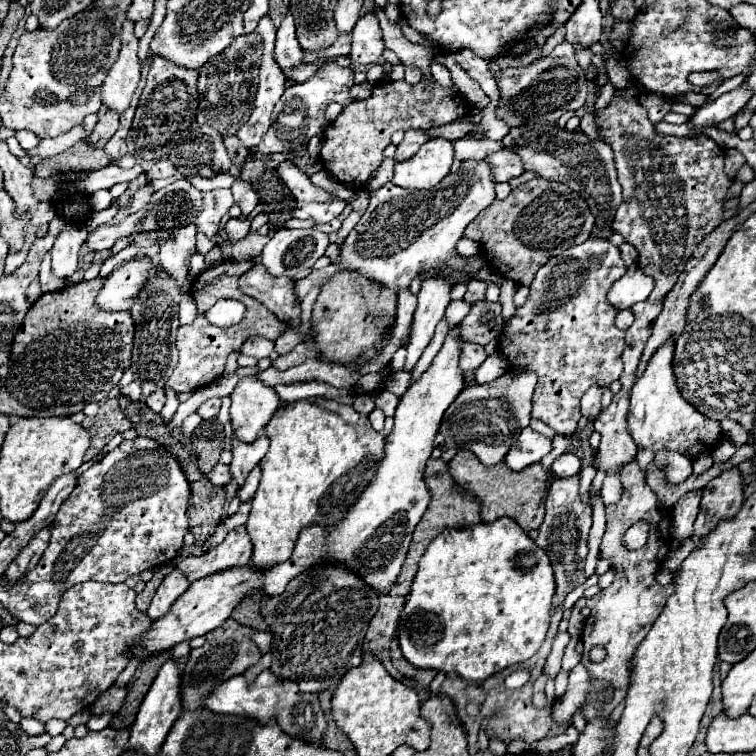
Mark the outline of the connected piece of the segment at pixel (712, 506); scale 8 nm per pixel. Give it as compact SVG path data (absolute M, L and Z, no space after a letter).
M731 468L723 472L719 478L711 480L705 486L701 510L695 520L693 530L693 544L699 548L709 532L717 528L721 520L731 520L737 516L743 504L743 486L741 486L741 474L737 468Z

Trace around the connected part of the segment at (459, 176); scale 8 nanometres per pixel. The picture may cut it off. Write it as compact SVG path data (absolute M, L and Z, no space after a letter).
M473 158L463 160L457 172L445 176L445 180L431 190L403 190L397 188L393 182L387 182L377 190L369 190L369 206L361 216L361 220L357 222L357 226L349 232L349 236L343 242L341 264L369 276L371 280L377 280L379 284L389 286L395 292L399 288L407 288L415 276L421 276L429 270L443 266L465 270L471 276L485 264L485 260L481 256L473 256L473 258L457 256L455 244L463 236L465 226L493 200L495 200L495 180L487 160L479 160L479 162Z

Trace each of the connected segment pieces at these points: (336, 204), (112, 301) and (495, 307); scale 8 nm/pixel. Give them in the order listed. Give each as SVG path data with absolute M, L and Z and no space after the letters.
M327 200L323 204L297 204L293 210L295 218L311 218L315 224L327 224L337 218L345 208L343 200Z
M147 256L121 264L105 280L105 286L95 298L95 306L107 312L129 310L129 304L133 304L133 296L137 296L137 288L145 284L145 274L151 268L155 268L155 264Z
M487 302L473 304L471 312L461 322L461 336L465 342L475 344L489 344L491 340L499 338L503 332L503 320L501 320L501 306L499 302Z

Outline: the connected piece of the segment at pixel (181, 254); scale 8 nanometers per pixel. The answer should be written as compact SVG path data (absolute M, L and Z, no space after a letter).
M188 219L177 230L173 230L171 240L161 246L159 262L173 278L179 280L179 284L183 284L187 278L187 256L193 246L196 246L196 224L193 219Z

